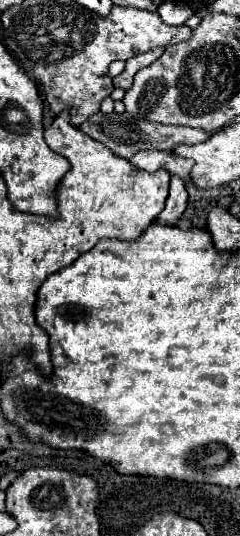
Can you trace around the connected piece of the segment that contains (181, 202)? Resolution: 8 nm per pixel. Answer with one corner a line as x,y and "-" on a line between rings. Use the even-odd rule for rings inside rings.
171,177
171,189
169,189
169,197
165,203
165,209
161,211
161,215
157,217
161,223
165,225
177,225
181,213
187,207
187,191
185,191
185,181
179,177

